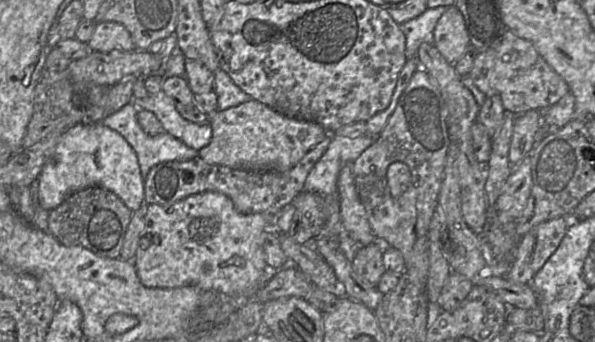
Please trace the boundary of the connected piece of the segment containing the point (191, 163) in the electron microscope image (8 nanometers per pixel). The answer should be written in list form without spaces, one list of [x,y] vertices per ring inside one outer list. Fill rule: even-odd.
[[[330,137],[314,146],[293,168],[285,172],[234,169],[208,164],[199,157],[185,162],[160,163],[144,179],[145,204],[171,205],[191,195],[215,191],[228,196],[235,209],[242,214],[277,214],[303,191],[309,172],[325,153],[329,142]]]

